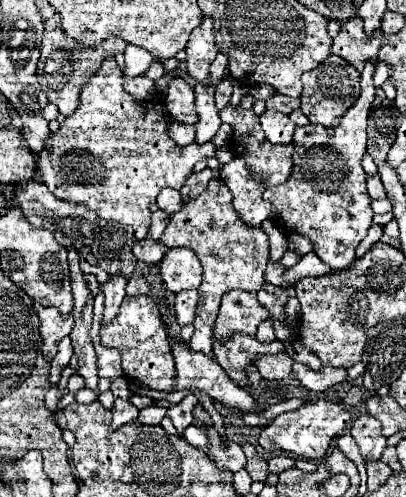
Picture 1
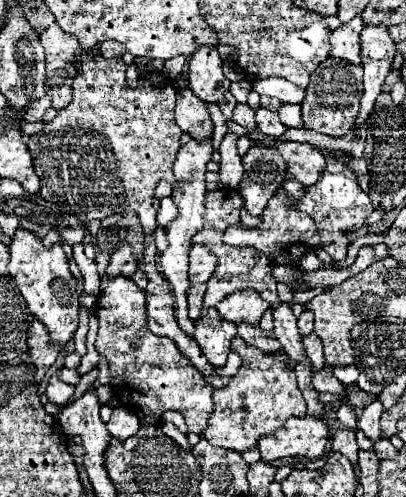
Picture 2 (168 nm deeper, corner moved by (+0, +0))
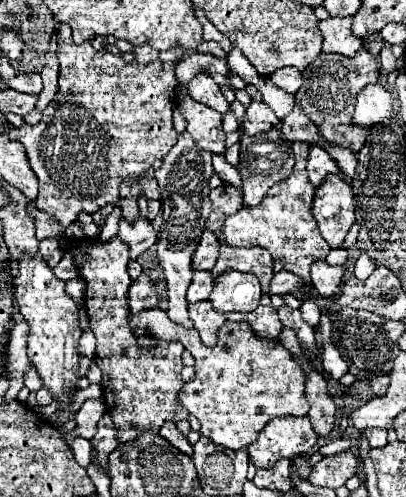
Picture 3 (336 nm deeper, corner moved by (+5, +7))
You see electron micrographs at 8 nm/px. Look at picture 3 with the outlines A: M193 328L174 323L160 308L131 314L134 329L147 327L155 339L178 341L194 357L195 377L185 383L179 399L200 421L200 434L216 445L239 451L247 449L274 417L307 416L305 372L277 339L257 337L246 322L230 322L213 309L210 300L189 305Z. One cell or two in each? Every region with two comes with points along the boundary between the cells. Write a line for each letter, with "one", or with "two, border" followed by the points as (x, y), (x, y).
A: two, border (226, 320), (219, 327), (217, 340), (213, 345), (206, 345), (199, 338), (194, 328)

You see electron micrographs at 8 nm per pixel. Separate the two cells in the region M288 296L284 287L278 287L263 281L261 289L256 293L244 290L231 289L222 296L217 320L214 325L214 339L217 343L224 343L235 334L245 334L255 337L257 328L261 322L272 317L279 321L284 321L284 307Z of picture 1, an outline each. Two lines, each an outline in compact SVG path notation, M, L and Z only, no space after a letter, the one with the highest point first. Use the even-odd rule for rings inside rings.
M263 281L261 289L256 292L256 295L263 307L270 312L270 317L284 321L284 307L288 299L284 287Z
M231 289L222 296L214 339L217 343L224 343L235 334L255 337L259 324L268 318L270 312L259 302L256 293Z

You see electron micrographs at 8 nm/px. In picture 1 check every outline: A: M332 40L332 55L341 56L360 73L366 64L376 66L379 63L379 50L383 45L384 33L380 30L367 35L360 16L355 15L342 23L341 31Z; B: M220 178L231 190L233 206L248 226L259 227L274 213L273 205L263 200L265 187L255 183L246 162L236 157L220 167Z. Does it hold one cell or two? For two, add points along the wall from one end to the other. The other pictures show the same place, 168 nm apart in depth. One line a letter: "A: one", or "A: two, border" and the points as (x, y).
A: one
B: one

